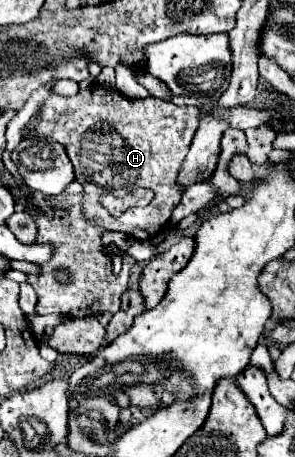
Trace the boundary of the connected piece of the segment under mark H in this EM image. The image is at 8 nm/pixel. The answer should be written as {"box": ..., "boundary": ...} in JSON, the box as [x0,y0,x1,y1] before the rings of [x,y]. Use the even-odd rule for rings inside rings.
{"box":[22,84,200,240],"boundary":[[[92,84],[86,90],[80,90],[76,96],[70,96],[70,98],[50,94],[34,116],[34,130],[24,128],[22,134],[26,138],[34,138],[34,140],[52,138],[54,142],[60,142],[66,148],[68,158],[74,164],[76,180],[84,186],[84,192],[88,198],[88,202],[84,202],[84,216],[90,222],[96,222],[96,224],[104,226],[106,230],[124,232],[134,240],[148,240],[168,224],[172,210],[180,202],[182,188],[176,182],[176,174],[180,170],[180,162],[188,154],[188,148],[192,144],[198,122],[200,122],[200,108],[196,108],[196,106],[188,106],[188,108],[174,106],[170,102],[164,102],[164,100],[158,100],[152,96],[148,96],[144,100],[130,100],[130,98],[124,98],[114,88],[106,90],[104,86]],[[134,188],[152,188],[155,194],[154,199],[149,205],[129,209],[118,218],[112,218],[98,202],[100,194],[104,194],[104,192],[122,196],[122,194],[126,194],[126,190],[134,190]]]}

